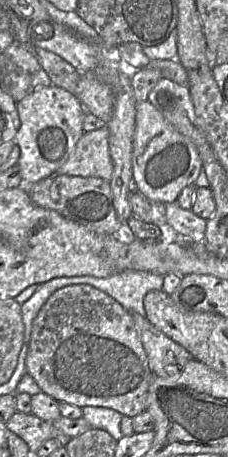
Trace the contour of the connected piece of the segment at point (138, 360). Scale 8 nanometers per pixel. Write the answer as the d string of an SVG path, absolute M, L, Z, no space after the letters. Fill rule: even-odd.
M89 284L61 287L47 299L33 321L25 365L26 372L41 392L58 402L67 402L80 408L111 408L131 418L146 411L153 373L132 313L114 298Z

